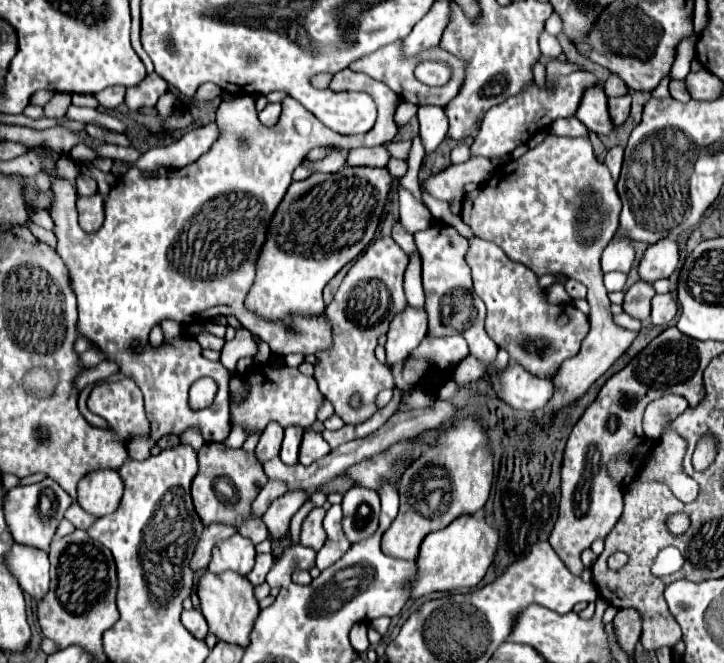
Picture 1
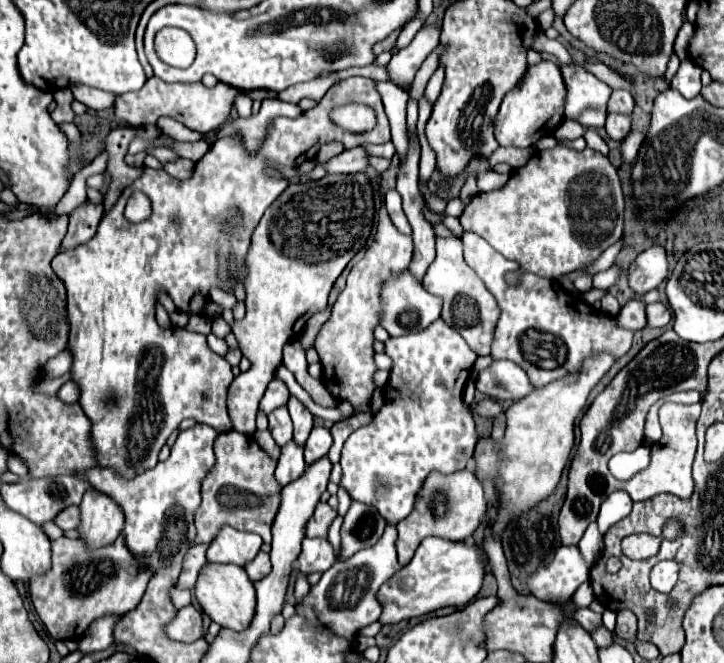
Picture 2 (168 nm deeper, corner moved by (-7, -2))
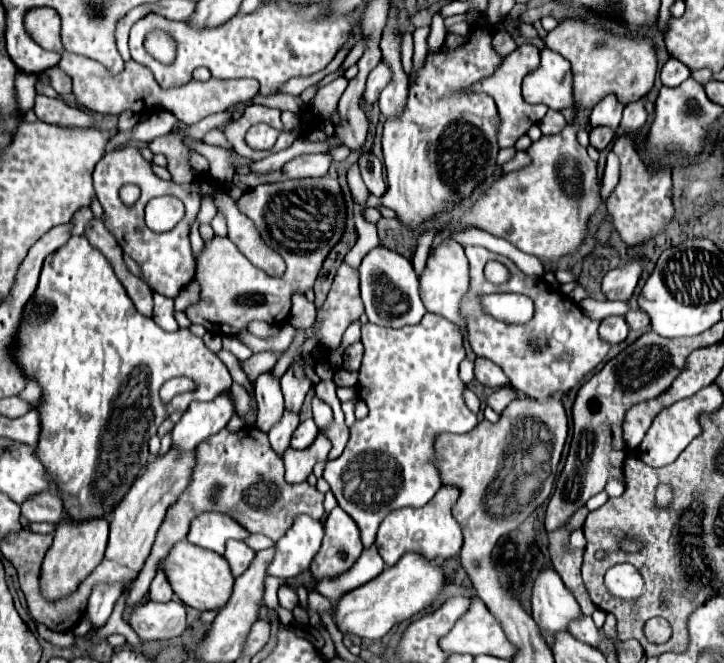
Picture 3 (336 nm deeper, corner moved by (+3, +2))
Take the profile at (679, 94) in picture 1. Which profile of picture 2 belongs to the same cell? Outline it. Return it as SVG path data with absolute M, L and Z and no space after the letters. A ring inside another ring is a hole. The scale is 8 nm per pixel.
M691 60L681 62L679 72L675 74L671 88L679 90L685 98L695 98L701 92L701 66L697 66Z

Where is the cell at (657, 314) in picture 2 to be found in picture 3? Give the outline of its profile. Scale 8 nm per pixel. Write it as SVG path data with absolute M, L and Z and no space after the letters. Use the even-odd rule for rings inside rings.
M631 310L631 312L627 312L627 314L625 314L625 322L627 322L627 326L629 326L631 330L639 330L639 328L649 326L649 318L647 318L647 314L641 312L641 310Z

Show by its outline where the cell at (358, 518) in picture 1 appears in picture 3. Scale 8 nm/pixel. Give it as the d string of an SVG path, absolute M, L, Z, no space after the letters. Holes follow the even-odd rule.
M339 506L325 520L325 538L317 558L313 558L313 566L309 566L313 580L329 580L345 574L353 562L361 556L363 544L357 530L357 524L349 514L345 514Z

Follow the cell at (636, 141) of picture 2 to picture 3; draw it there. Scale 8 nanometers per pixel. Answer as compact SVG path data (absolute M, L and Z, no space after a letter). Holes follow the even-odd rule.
M645 98L635 100L625 106L623 110L623 120L619 126L619 134L635 134L643 128L647 120L647 110L645 110Z

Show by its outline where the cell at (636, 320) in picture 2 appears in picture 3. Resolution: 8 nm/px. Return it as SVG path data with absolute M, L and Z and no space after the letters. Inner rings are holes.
M609 316L601 322L599 326L599 334L601 334L601 340L609 342L611 346L613 344L621 344L625 338L627 338L627 324L625 324L625 318L623 316Z

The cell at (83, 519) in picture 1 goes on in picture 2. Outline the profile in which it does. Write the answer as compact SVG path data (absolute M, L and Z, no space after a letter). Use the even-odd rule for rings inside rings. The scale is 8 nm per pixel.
M69 506L67 510L63 510L63 512L55 518L55 524L57 524L59 528L63 528L63 530L73 530L73 528L79 526L79 518L81 518L79 508L77 508L77 506Z

